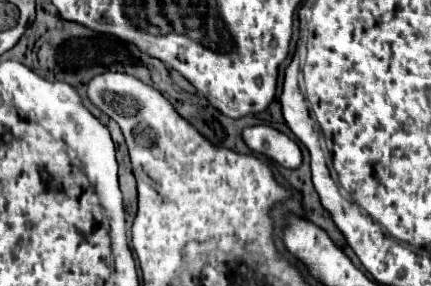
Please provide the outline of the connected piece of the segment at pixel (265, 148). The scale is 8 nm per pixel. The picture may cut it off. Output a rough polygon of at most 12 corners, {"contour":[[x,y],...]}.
{"contour":[[250,126],[244,142],[284,168],[298,168],[302,152],[272,126]]}

